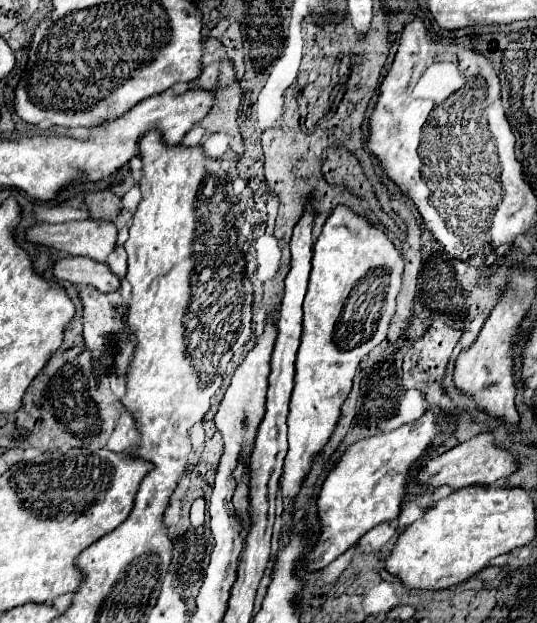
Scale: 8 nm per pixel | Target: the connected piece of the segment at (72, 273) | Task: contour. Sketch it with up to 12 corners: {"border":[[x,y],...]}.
{"border":[[89,257],[57,261],[55,277],[73,285],[117,291],[121,279]]}

